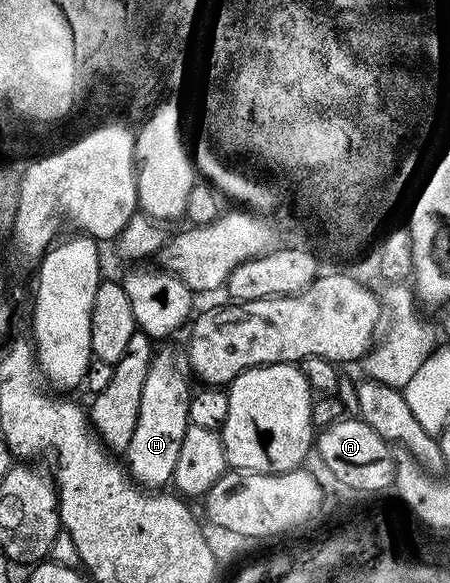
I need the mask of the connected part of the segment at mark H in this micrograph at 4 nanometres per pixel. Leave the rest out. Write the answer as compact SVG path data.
M158 350L154 354L147 373L147 385L143 385L143 397L139 401L139 421L135 421L131 445L127 445L123 452L123 463L133 482L146 489L164 488L161 486L168 484L175 473L179 449L189 427L187 405L191 386L188 378L182 360L180 363L171 352Z

